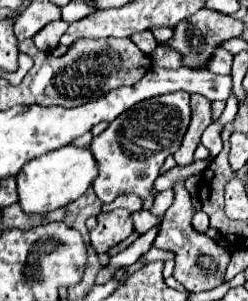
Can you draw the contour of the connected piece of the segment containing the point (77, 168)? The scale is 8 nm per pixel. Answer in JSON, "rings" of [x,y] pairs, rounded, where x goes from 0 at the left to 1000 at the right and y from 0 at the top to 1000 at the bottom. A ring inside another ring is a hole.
{"rings":[[[258,482],[226,502],[194,502],[129,535],[113,535],[81,575],[65,581],[73,608],[73,674],[105,708],[194,708],[234,688],[258,688],[290,668],[306,668],[323,648],[347,641],[347,628],[371,615],[371,601],[395,581],[395,542],[355,488],[306,488],[306,482]]]}

